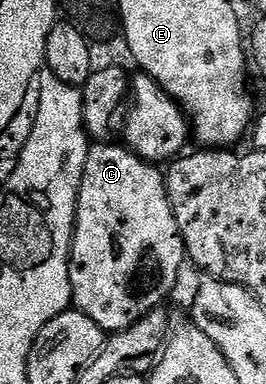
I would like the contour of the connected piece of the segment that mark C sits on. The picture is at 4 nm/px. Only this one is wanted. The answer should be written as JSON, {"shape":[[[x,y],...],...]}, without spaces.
{"shape":[[[100,140],[89,145],[86,168],[76,201],[76,227],[72,233],[72,255],[68,258],[72,306],[80,310],[105,332],[125,330],[142,316],[163,307],[172,294],[180,269],[186,266],[184,241],[166,192],[159,165],[139,158],[123,144]]]}

